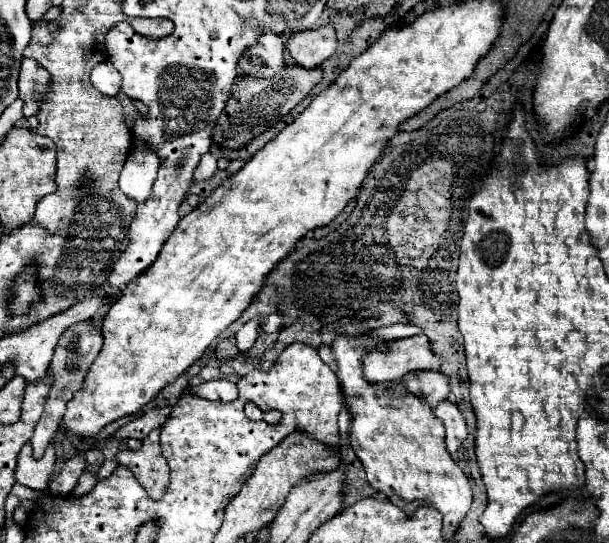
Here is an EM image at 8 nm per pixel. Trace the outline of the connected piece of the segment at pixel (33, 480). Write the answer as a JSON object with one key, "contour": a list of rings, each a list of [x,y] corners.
{"contour":[[[27,443],[23,451],[19,453],[19,465],[17,465],[17,483],[27,485],[33,491],[47,491],[49,477],[53,473],[56,453],[53,443],[49,443],[44,456],[35,461],[31,457],[31,445]]]}

